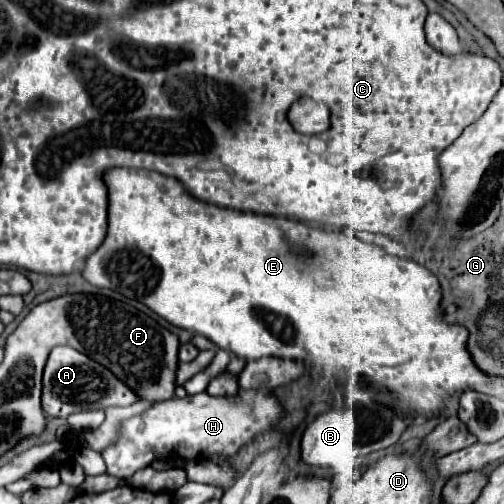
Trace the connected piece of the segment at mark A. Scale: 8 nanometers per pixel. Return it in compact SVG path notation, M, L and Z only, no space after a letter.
M70 346L52 348L46 368L44 368L44 388L42 388L42 408L52 418L66 418L78 410L92 408L110 408L110 406L128 406L136 402L138 396L126 388L112 372L102 368L98 362L90 360L82 352Z

